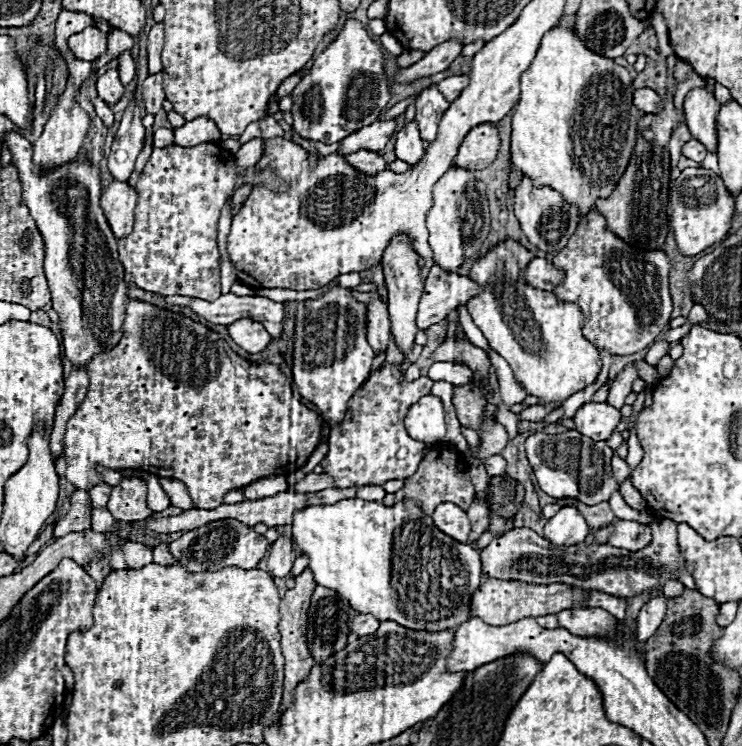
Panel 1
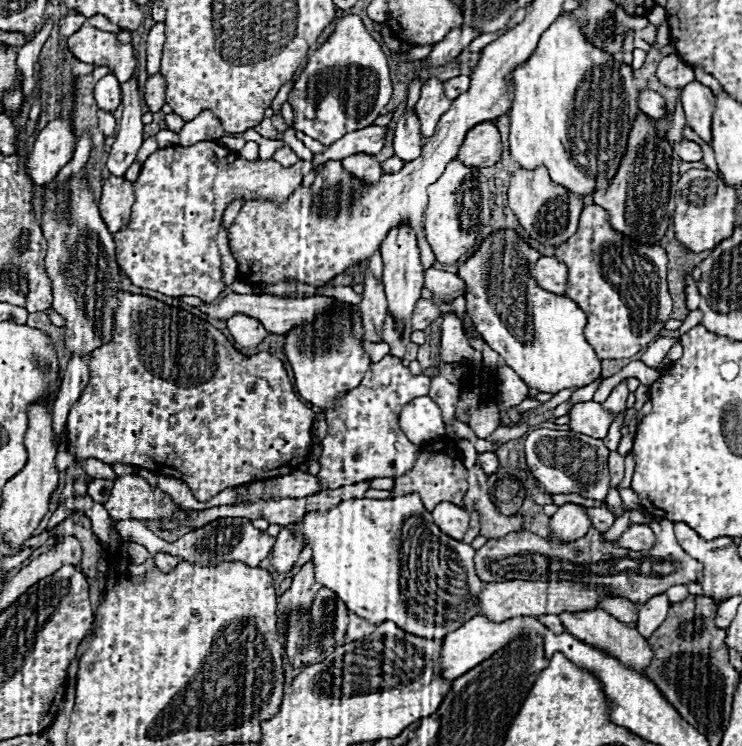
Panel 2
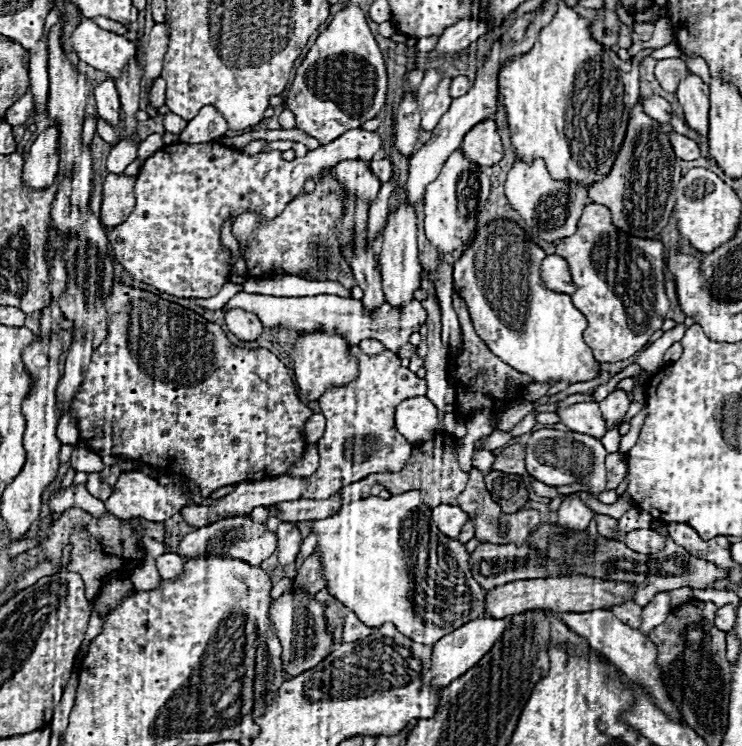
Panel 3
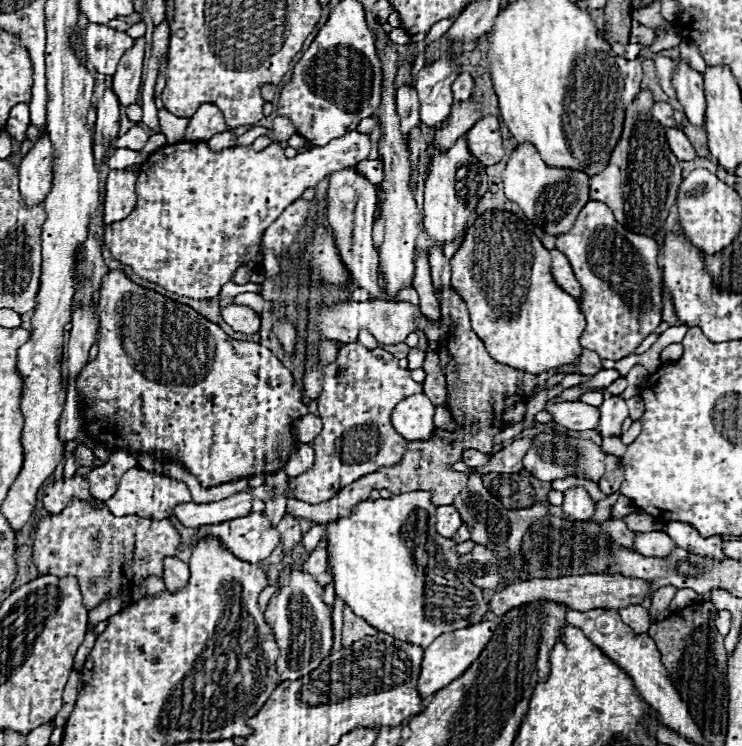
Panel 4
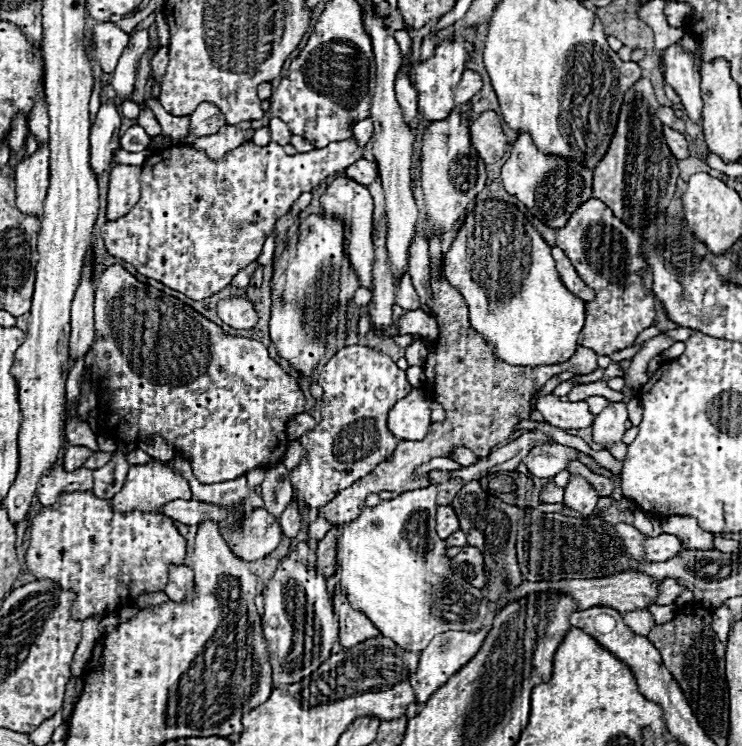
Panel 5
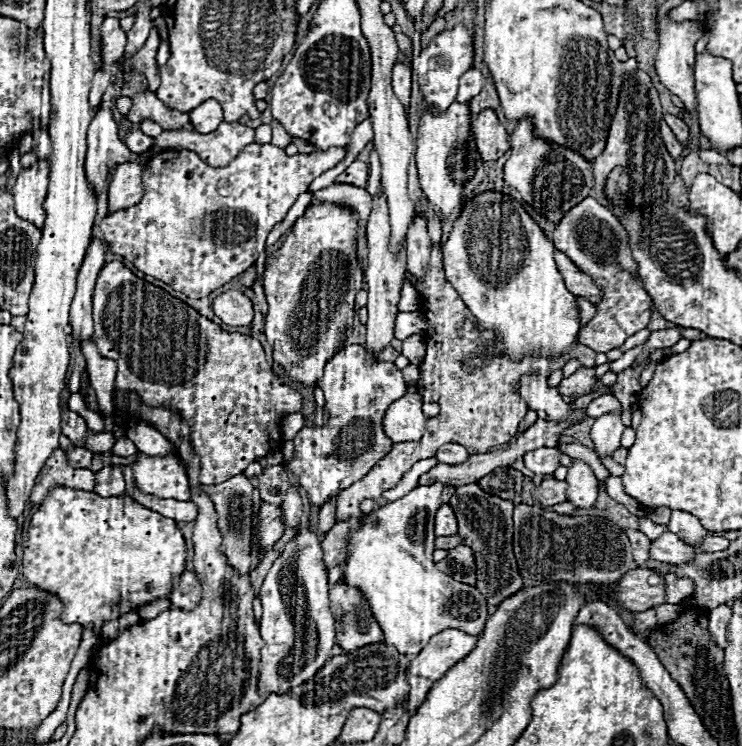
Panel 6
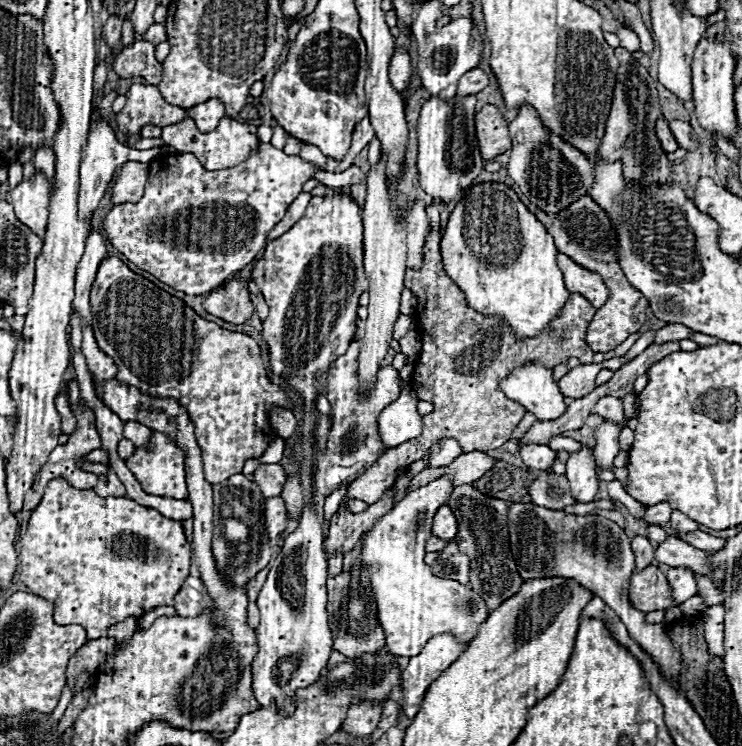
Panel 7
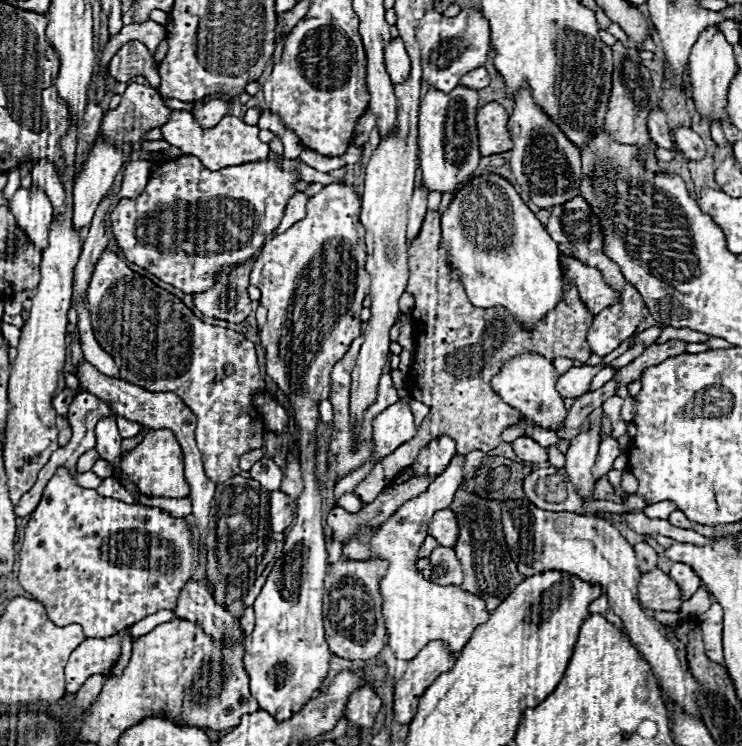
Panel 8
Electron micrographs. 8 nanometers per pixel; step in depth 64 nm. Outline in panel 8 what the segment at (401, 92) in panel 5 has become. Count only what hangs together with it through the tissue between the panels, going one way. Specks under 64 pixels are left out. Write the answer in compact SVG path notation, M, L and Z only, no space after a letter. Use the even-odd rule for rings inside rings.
M392 38L392 42L384 48L384 60L386 60L386 70L392 82L402 84L410 74L410 58L400 38Z

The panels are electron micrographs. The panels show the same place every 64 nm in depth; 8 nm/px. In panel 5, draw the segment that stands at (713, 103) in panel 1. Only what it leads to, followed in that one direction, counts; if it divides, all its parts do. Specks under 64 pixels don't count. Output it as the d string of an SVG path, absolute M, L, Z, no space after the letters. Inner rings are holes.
M674 42L662 50L660 68L664 82L682 98L682 106L686 108L688 116L694 122L700 122L700 72L696 68L694 54L686 52L680 42Z

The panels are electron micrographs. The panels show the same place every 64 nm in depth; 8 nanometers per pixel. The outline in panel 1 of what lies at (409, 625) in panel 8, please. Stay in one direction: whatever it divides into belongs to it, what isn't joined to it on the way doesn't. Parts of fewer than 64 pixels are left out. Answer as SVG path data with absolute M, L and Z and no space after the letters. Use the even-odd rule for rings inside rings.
M350 498L332 506L308 506L294 512L292 538L300 554L308 554L308 568L316 584L336 590L358 614L372 614L380 622L394 620L404 628L426 632L454 630L472 618L472 596L480 586L480 552L440 532L416 500L384 506L376 500Z

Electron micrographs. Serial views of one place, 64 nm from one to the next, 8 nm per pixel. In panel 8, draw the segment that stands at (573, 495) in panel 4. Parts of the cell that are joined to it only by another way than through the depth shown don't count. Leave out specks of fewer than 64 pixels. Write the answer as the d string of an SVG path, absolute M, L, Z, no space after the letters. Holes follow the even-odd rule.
M592 424L588 430L580 430L568 446L566 452L566 472L576 490L582 496L590 496L594 492L592 480L592 464L598 454L598 444L602 438L602 426Z

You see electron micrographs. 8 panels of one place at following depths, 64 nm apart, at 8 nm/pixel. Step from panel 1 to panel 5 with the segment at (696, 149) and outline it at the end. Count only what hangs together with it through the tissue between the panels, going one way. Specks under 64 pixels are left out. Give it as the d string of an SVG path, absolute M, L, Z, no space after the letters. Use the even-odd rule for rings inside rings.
M664 126L664 138L666 138L666 144L668 144L668 148L676 160L688 158L688 142L684 136L680 136L680 132Z

